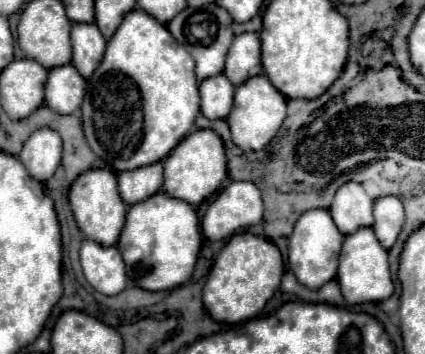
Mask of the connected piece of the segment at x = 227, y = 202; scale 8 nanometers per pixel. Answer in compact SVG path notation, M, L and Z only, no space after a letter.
M232 182L208 206L202 232L208 240L222 240L236 230L254 226L262 220L262 196L252 182Z

